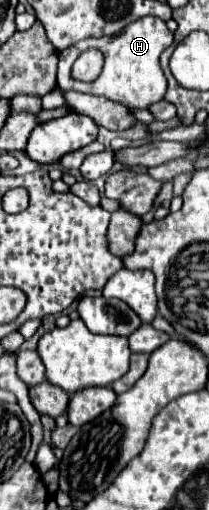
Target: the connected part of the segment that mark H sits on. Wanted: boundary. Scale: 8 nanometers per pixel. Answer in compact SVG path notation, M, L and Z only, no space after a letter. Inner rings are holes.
M146 16L138 22L132 22L116 36L102 36L102 38L90 38L80 40L78 44L66 48L60 52L60 64L58 64L58 86L62 90L74 90L84 92L92 96L104 96L112 102L124 104L128 108L148 108L156 102L160 102L166 94L166 76L160 66L160 54L172 44L172 32L166 28L164 20L158 20L154 16ZM88 48L98 48L104 54L104 68L96 82L78 82L70 76L70 68L74 60Z

